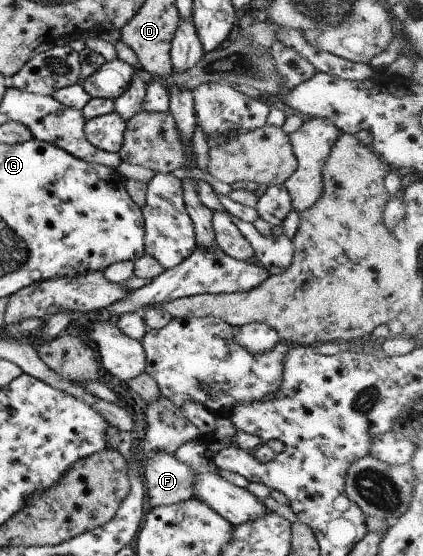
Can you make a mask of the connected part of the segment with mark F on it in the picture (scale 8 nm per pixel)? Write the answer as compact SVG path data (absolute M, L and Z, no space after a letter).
M156 450L145 459L143 476L146 482L147 507L175 504L193 497L193 471L188 465L176 461L173 454Z

